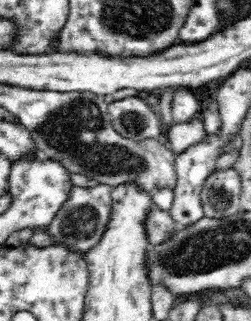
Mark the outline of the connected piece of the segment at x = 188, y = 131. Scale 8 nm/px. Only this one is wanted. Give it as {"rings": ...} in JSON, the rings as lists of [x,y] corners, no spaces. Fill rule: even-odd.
{"rings":[[[198,112],[189,121],[174,123],[167,133],[167,138],[162,140],[171,151],[180,154],[192,145],[200,144],[207,136],[209,133],[205,131],[203,117]]]}

